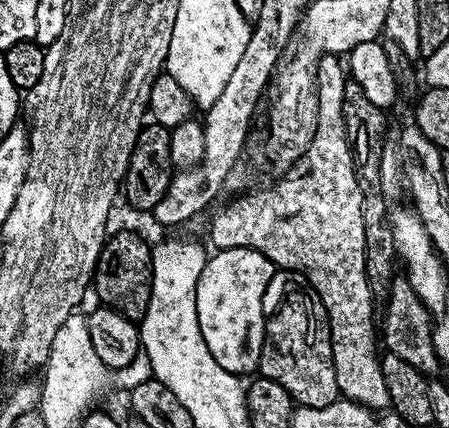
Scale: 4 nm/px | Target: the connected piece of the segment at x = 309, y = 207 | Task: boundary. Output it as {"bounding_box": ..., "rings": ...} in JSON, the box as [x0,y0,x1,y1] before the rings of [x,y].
{"bounding_box":[212,55,392,411],"rings":[[[325,55],[316,68],[316,94],[318,95],[318,131],[310,147],[297,159],[296,164],[283,174],[273,189],[252,193],[229,203],[216,213],[212,221],[212,249],[253,248],[281,270],[293,269],[305,277],[307,284],[322,299],[332,328],[332,354],[334,375],[338,379],[341,398],[355,405],[365,405],[373,411],[384,411],[392,404],[382,379],[378,349],[378,321],[372,318],[374,298],[366,279],[364,262],[364,196],[354,175],[350,125],[344,120],[344,92],[350,89],[346,80],[346,65],[339,56]]]}

